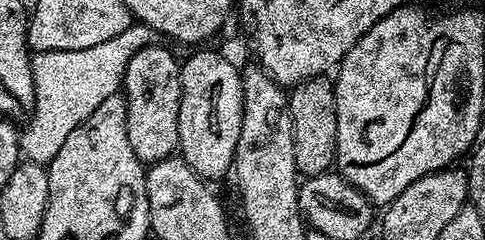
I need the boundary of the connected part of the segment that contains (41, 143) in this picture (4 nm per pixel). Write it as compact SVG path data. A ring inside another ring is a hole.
M137 22L110 41L88 49L35 52L32 58L35 105L29 118L31 121L21 134L21 152L25 158L33 163L51 163L77 125L98 109L107 97L121 90L126 65L134 53L140 48L151 46L157 37L156 31Z

